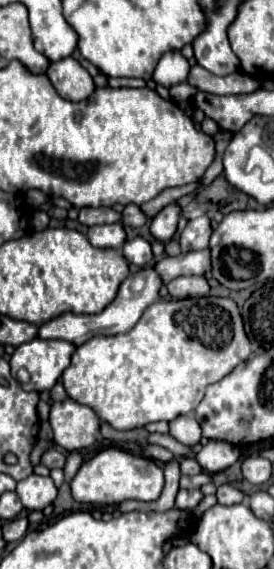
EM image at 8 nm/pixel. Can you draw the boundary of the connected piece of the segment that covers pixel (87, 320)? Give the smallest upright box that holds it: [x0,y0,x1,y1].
[38,266,164,346]

